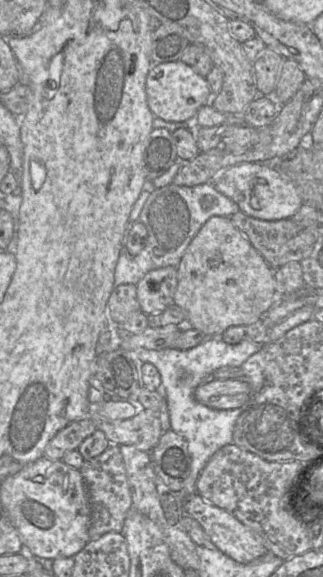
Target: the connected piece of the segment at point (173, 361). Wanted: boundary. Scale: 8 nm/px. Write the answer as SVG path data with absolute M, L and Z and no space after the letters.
M245 335L237 344L226 343L221 337L206 338L199 345L187 349L180 350L176 348L167 348L162 350L148 350L145 348L136 348L134 353L143 361L153 364L160 373L161 390L163 398L166 399L169 411L171 429L183 437L188 444L188 452L191 457L191 471L186 479L186 483L181 490L186 496L190 496L196 492L196 483L198 477L212 455L227 444L233 443L233 430L238 417L243 412L243 407L236 409L212 409L199 402L194 398L195 389L209 379L213 378L213 373L221 367L241 367L241 365L253 354L262 349L263 344L255 343Z

